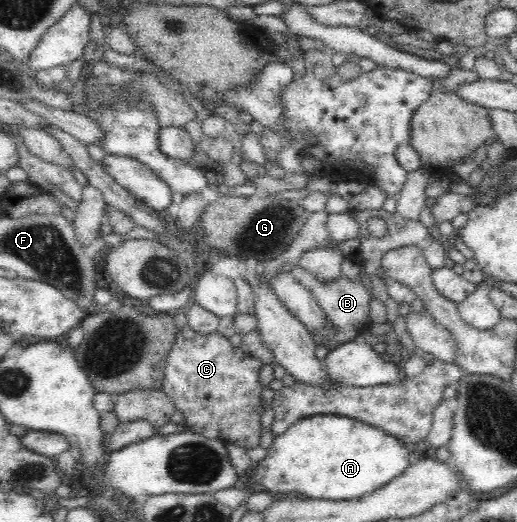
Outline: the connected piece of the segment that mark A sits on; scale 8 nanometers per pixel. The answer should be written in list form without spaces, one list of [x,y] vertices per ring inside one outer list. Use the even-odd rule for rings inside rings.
[[[314,415],[300,419],[284,434],[274,436],[264,459],[253,464],[258,482],[276,496],[304,496],[308,499],[351,500],[375,491],[399,477],[416,456],[416,450],[396,437],[363,422],[340,415]]]

